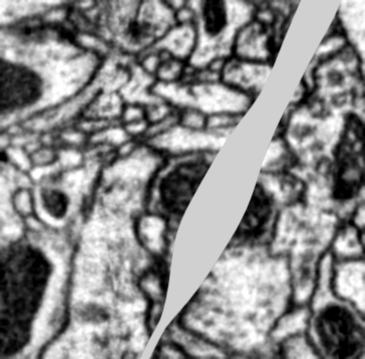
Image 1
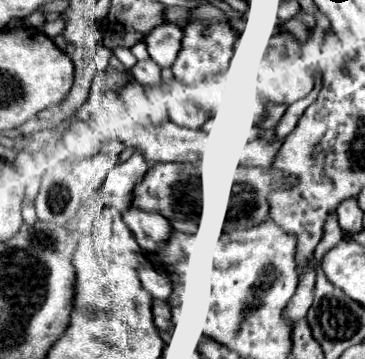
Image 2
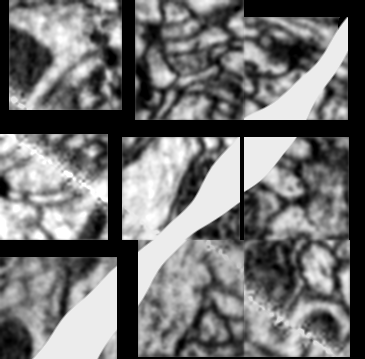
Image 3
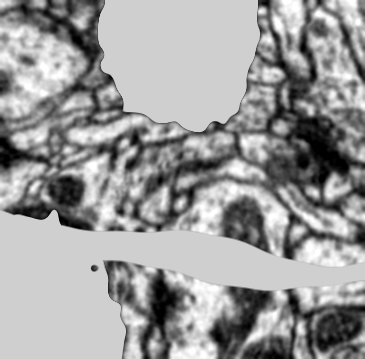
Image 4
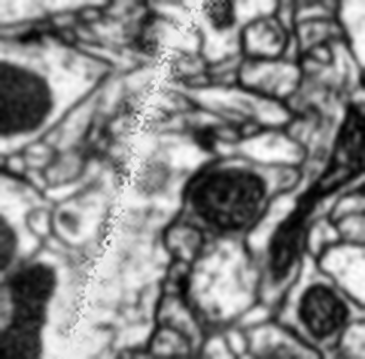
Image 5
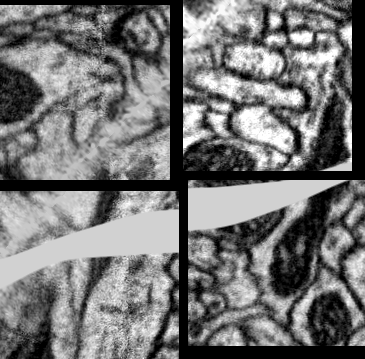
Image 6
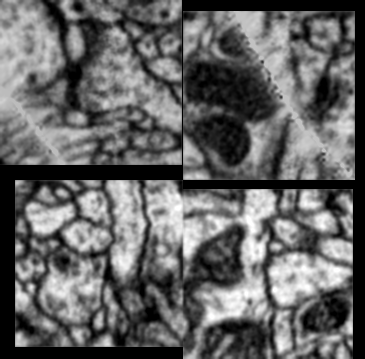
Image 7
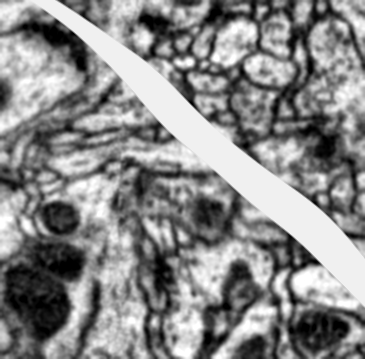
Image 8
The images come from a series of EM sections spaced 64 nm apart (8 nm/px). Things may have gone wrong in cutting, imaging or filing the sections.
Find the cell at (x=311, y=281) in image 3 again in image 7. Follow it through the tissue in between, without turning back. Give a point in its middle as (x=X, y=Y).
(x=310, y=199)

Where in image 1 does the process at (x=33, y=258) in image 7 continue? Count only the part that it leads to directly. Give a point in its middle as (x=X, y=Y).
(x=189, y=118)

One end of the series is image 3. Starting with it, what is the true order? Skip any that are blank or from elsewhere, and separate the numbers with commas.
3, 6, 5, 1, 2, 8, 4, 7

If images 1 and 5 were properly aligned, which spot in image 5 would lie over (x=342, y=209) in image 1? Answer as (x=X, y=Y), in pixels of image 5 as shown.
(x=326, y=194)

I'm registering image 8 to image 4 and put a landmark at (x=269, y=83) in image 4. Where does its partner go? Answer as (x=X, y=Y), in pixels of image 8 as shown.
(x=280, y=85)

